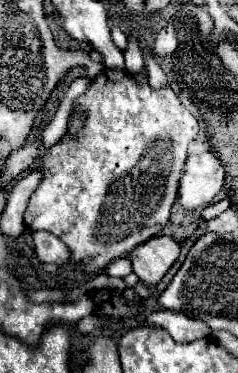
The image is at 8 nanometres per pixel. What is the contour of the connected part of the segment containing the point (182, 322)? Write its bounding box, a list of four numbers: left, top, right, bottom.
[145,310,211,342]

